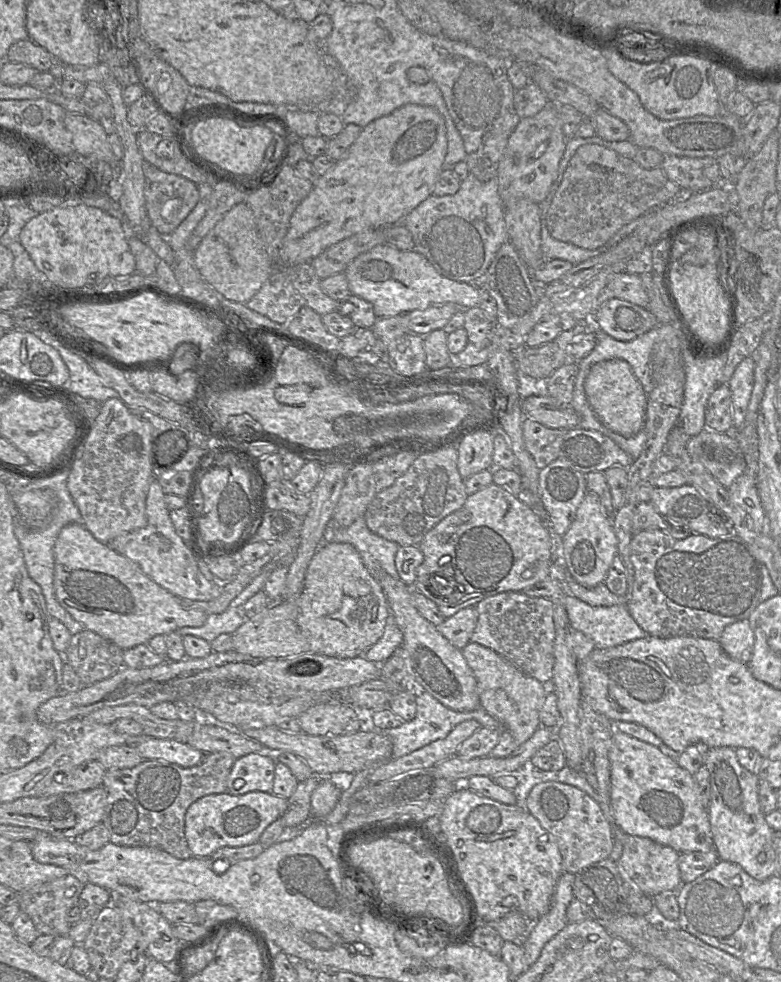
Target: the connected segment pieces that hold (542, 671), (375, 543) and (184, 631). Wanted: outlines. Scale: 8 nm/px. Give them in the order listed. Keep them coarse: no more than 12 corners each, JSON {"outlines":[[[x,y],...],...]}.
{"outlines":[[[484,598],[470,641],[546,685],[554,601]],[[359,517],[347,528],[326,525],[323,543],[348,543],[377,580],[400,579],[400,545],[378,536]],[[229,606],[208,615],[201,627],[174,632],[211,643],[221,634],[232,635],[246,620]]]}

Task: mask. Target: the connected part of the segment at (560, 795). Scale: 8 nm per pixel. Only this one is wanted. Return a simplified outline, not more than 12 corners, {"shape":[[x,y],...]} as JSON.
{"shape":[[544,777],[524,808],[564,872],[609,858],[612,827],[581,789]]}

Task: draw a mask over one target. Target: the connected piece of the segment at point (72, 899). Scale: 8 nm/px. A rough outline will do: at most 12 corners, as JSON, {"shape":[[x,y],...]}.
{"shape":[[68,874],[18,893],[50,957],[67,965],[76,944],[68,913],[83,878]]}

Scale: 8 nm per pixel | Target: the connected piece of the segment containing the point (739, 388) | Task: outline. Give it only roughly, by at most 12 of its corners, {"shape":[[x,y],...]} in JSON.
{"shape":[[754,357],[738,364],[728,382],[732,420],[745,420],[754,386]]}

